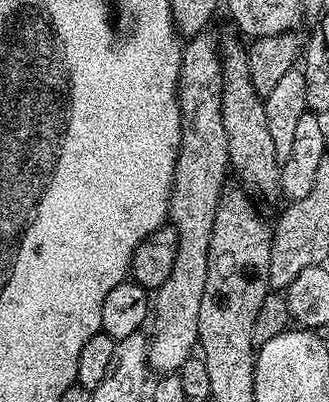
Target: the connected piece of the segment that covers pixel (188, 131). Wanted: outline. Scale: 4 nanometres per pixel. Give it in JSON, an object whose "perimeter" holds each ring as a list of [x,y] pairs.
{"perimeter":[[[209,34],[193,36],[183,45],[184,57],[180,67],[180,153],[176,159],[176,173],[172,179],[172,197],[168,203],[168,215],[171,227],[178,234],[178,258],[174,258],[174,270],[170,270],[170,278],[155,289],[150,308],[154,313],[148,342],[148,367],[156,374],[179,373],[182,362],[186,362],[197,351],[200,335],[198,334],[198,310],[202,306],[202,298],[206,290],[206,274],[208,273],[208,255],[210,254],[210,234],[214,230],[214,214],[218,210],[218,202],[224,193],[226,181],[230,176],[228,158],[228,135],[223,122],[222,112],[222,66],[221,49],[218,40]]]}

